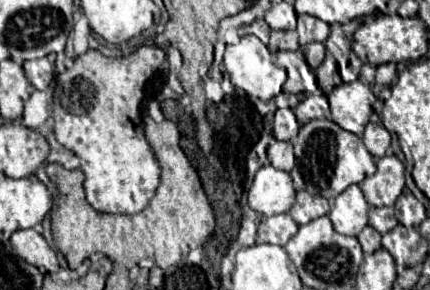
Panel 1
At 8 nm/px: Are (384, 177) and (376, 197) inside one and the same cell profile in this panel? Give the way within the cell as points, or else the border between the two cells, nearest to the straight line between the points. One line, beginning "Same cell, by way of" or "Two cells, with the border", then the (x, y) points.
Same cell, by way of (371, 187)

